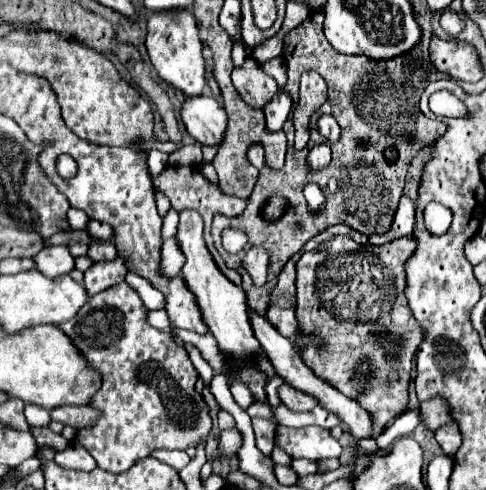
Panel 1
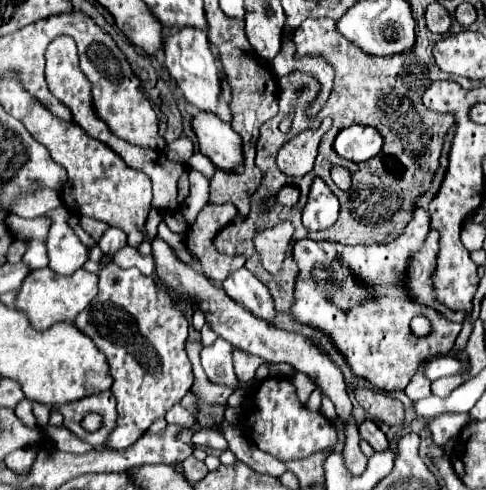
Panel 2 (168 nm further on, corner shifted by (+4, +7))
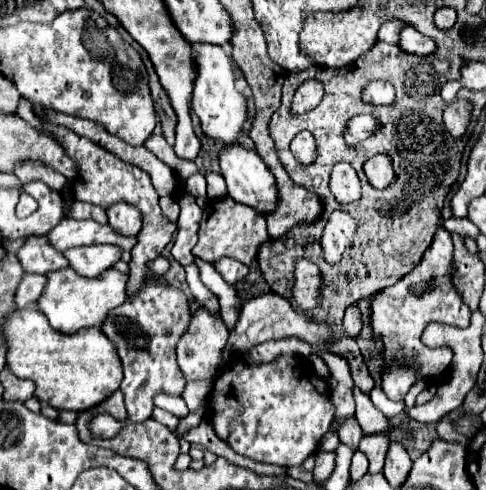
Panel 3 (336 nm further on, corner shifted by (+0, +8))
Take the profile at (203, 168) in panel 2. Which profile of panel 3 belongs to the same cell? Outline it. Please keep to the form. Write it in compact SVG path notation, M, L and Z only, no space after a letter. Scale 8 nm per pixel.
M207 172L205 180L207 180L207 198L209 200L215 200L215 198L227 194L227 186L225 186L225 180L223 180L221 174Z

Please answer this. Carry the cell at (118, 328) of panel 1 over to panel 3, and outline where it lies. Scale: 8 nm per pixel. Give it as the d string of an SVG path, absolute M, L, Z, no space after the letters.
M147 280L135 296L127 298L121 306L109 310L103 324L99 324L101 332L113 342L123 362L125 378L121 390L125 394L127 418L121 422L121 426L145 422L155 408L153 404L155 394L159 392L173 396L183 394L187 380L181 368L177 366L175 346L187 332L189 322L191 322L191 308L187 296L173 284Z

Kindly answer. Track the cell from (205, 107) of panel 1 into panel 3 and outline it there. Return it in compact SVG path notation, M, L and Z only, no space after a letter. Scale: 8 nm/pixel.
M239 142L233 144L225 144L219 152L219 166L221 166L221 174L227 182L227 190L229 196L241 204L247 204L251 208L255 208L259 214L271 212L275 208L277 202L277 190L275 190L275 178L273 174L265 168L263 160L259 158L259 154Z

